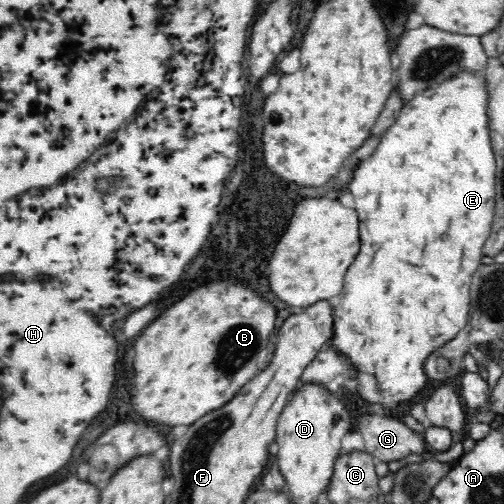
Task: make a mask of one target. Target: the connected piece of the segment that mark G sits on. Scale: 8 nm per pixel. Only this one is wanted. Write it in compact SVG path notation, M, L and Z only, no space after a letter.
M381 411L357 416L354 429L362 432L367 450L378 461L389 463L410 454L422 455L426 452L423 434Z

